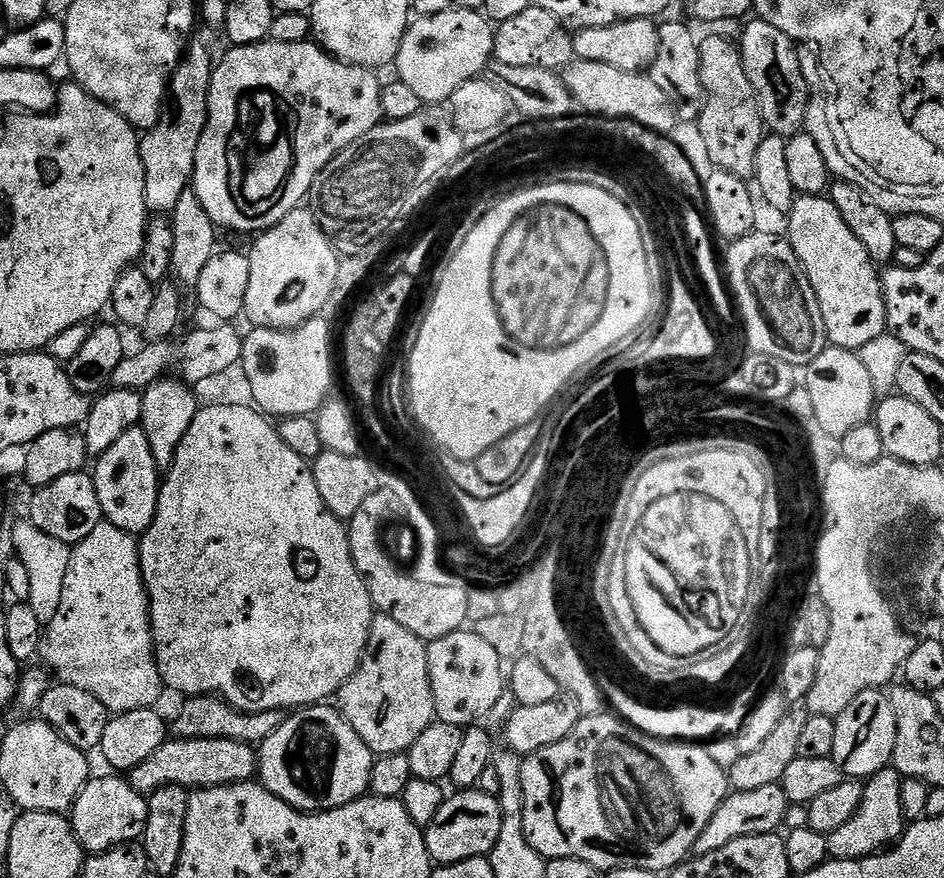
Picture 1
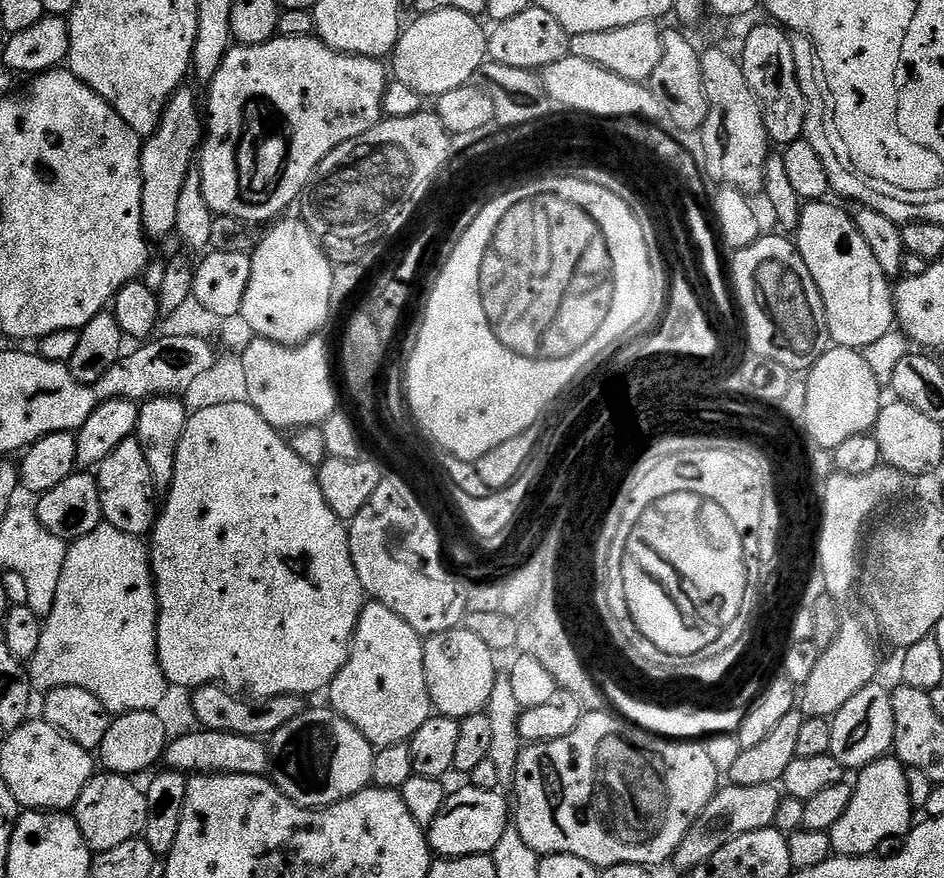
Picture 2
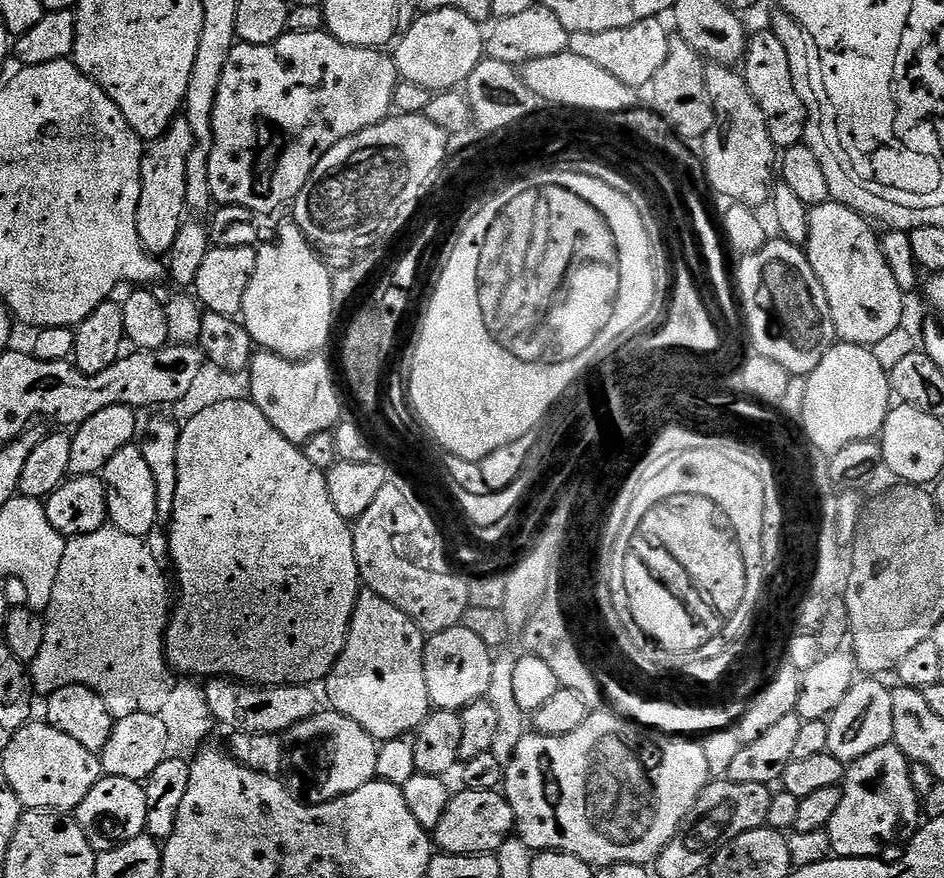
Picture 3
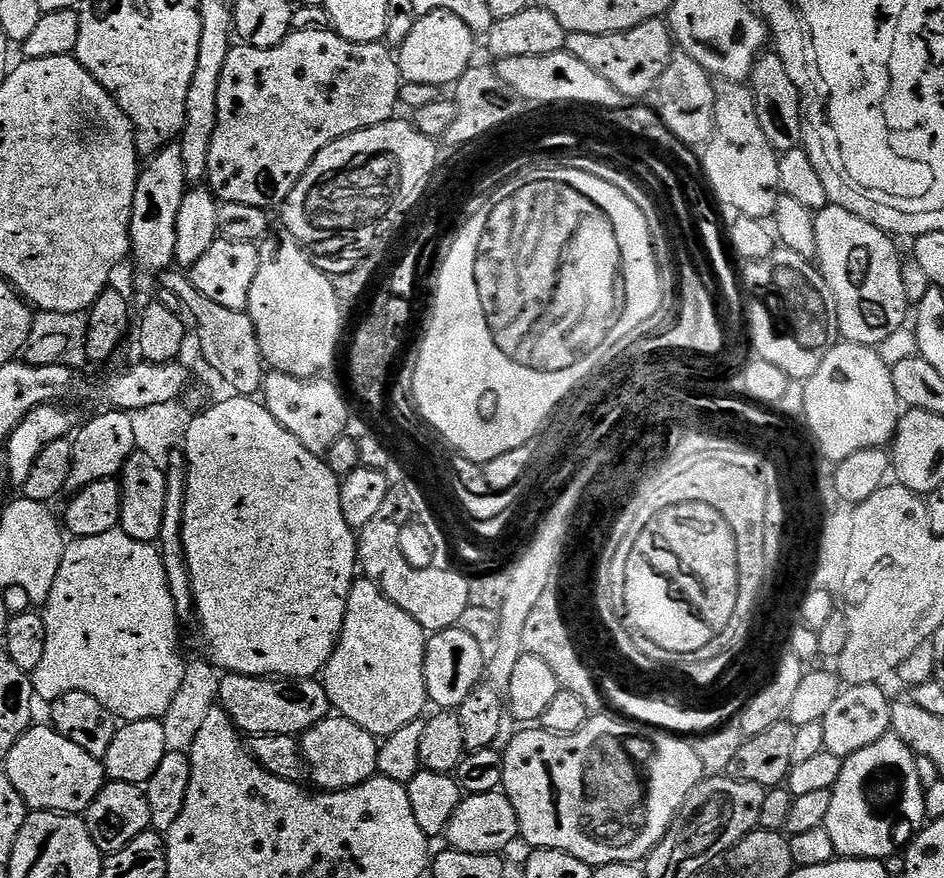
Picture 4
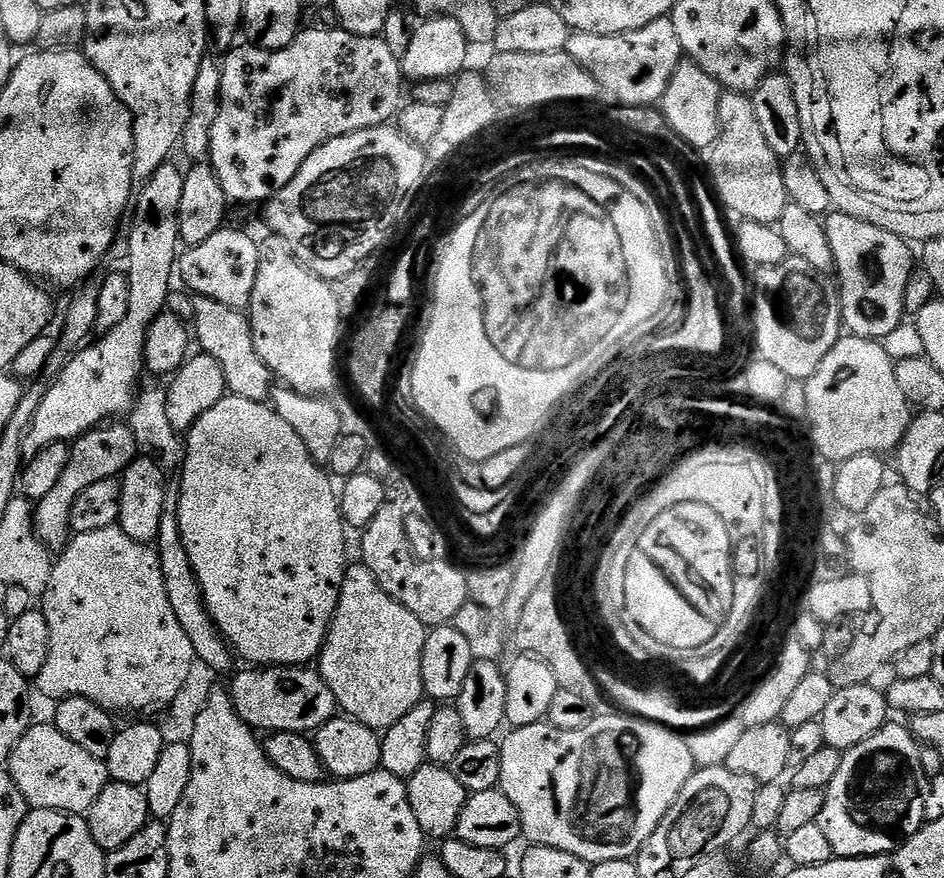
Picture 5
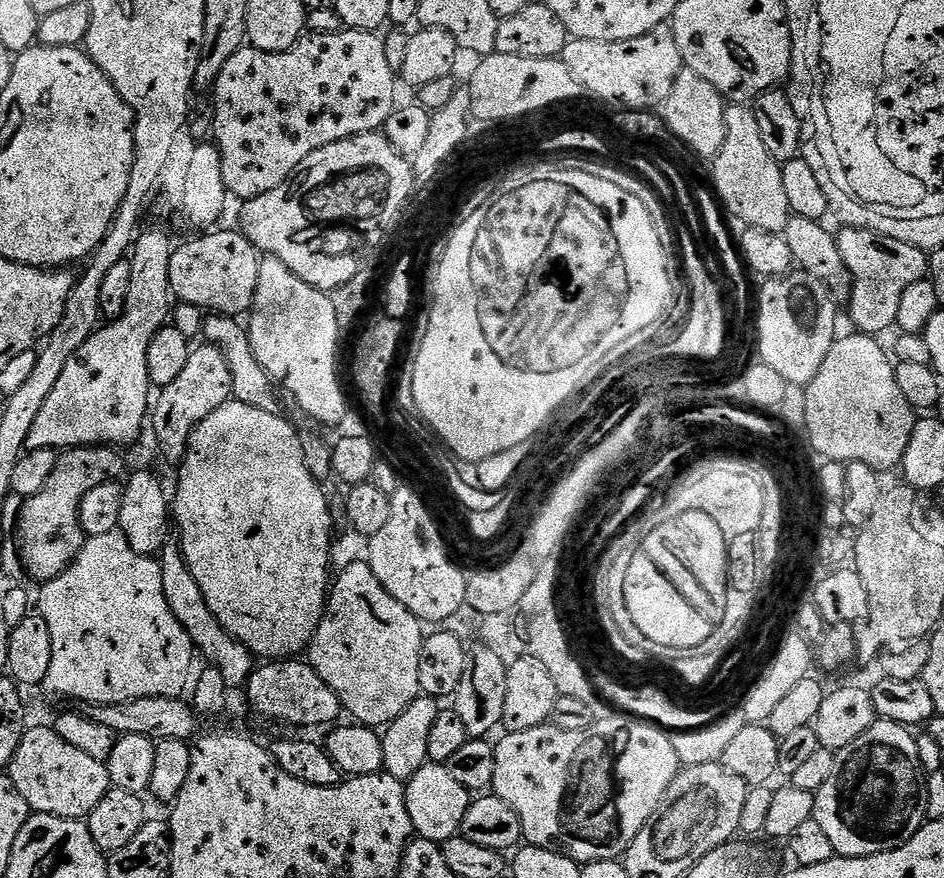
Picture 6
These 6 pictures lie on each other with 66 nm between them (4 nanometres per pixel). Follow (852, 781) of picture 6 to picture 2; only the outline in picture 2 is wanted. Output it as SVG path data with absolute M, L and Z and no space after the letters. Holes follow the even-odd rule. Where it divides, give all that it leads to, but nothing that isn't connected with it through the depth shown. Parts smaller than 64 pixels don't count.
M889 754L883 756L881 760L876 760L873 764L866 765L865 768L859 769L858 775L860 776L857 780L854 780L854 791L852 794L852 801L850 802L850 806L846 810L846 814L842 814L842 818L838 818L838 822L834 825L831 830L832 837L832 851L837 856L871 856L873 853L877 851L876 847L879 846L880 843L884 840L884 831L887 830L888 827L896 828L899 824L904 824L908 819L914 815L914 809L912 807L912 803L910 802L910 794L908 793L908 774L905 768L905 765L901 764L899 759L895 755Z

